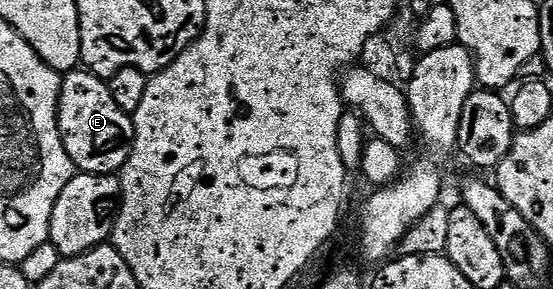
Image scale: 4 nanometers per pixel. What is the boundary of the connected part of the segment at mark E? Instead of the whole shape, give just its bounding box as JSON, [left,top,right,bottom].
[57,69,133,175]

